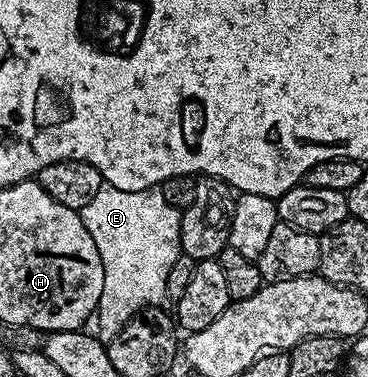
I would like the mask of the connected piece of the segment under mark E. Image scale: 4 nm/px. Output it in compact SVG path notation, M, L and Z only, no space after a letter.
M104 183L101 190L97 190L93 202L81 210L85 230L97 245L97 254L101 254L101 266L105 270L105 286L101 286L101 298L97 309L99 329L97 335L100 340L109 342L120 330L127 325L129 318L133 318L143 308L154 308L167 300L165 278L169 278L169 266L177 262L181 254L179 246L179 217L180 209L169 206L165 202L162 187L146 188L145 190L117 190L112 184Z

